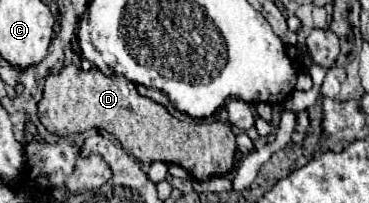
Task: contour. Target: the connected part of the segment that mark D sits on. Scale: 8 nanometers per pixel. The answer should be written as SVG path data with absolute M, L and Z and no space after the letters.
M67 65L45 81L43 99L39 103L39 119L49 133L67 137L87 129L103 129L111 133L125 151L143 163L165 161L181 165L191 177L205 181L213 175L227 175L235 161L235 133L229 123L187 123L175 119L163 105L141 97L125 77L107 77L99 69L81 71Z

